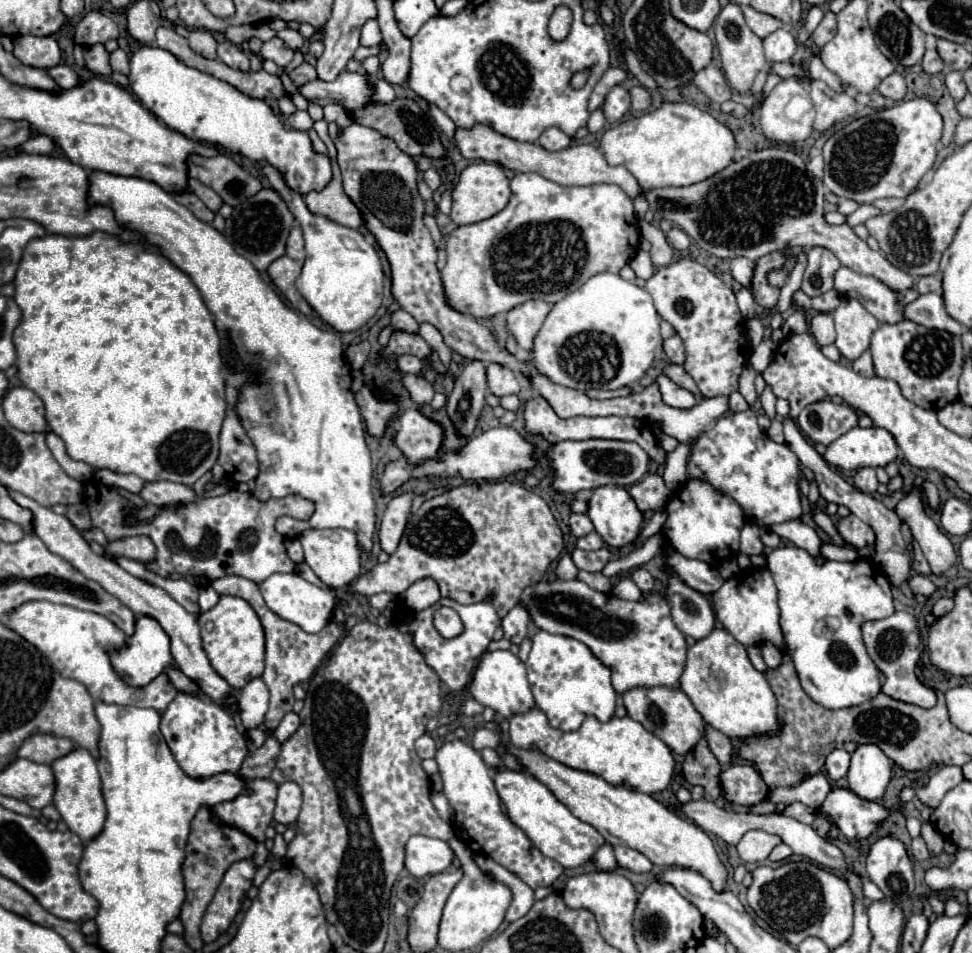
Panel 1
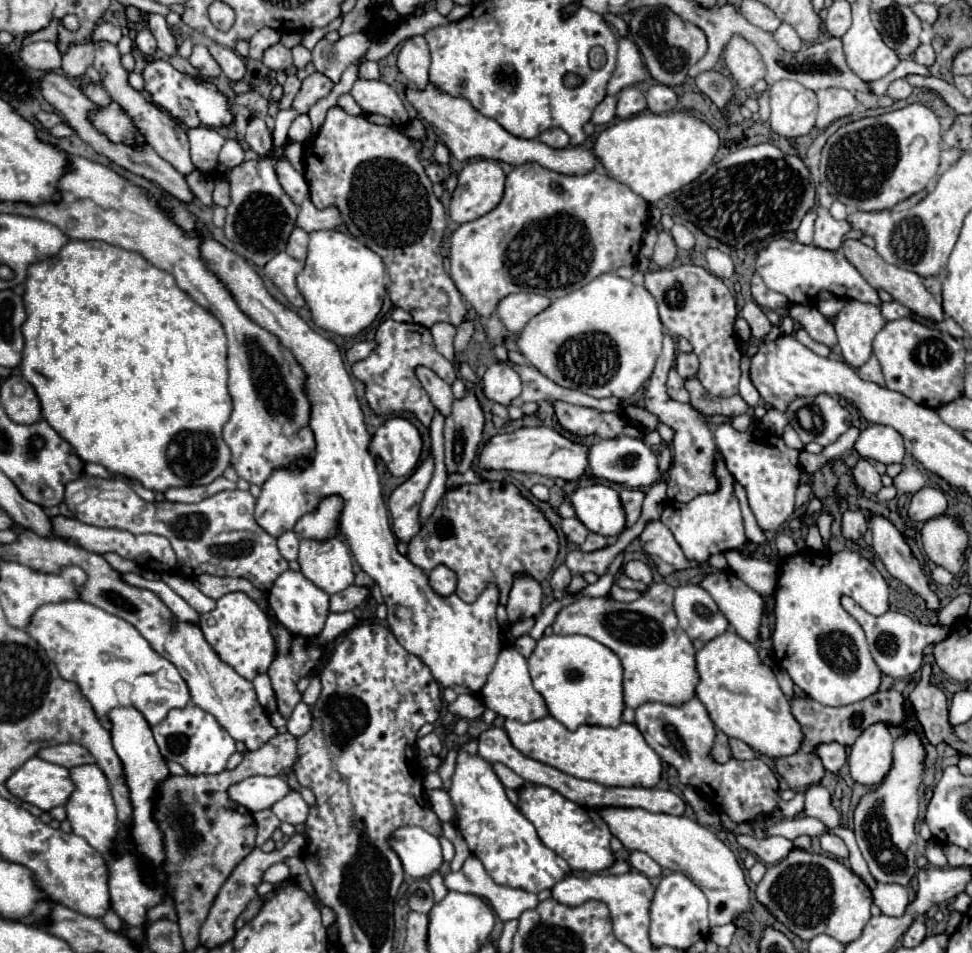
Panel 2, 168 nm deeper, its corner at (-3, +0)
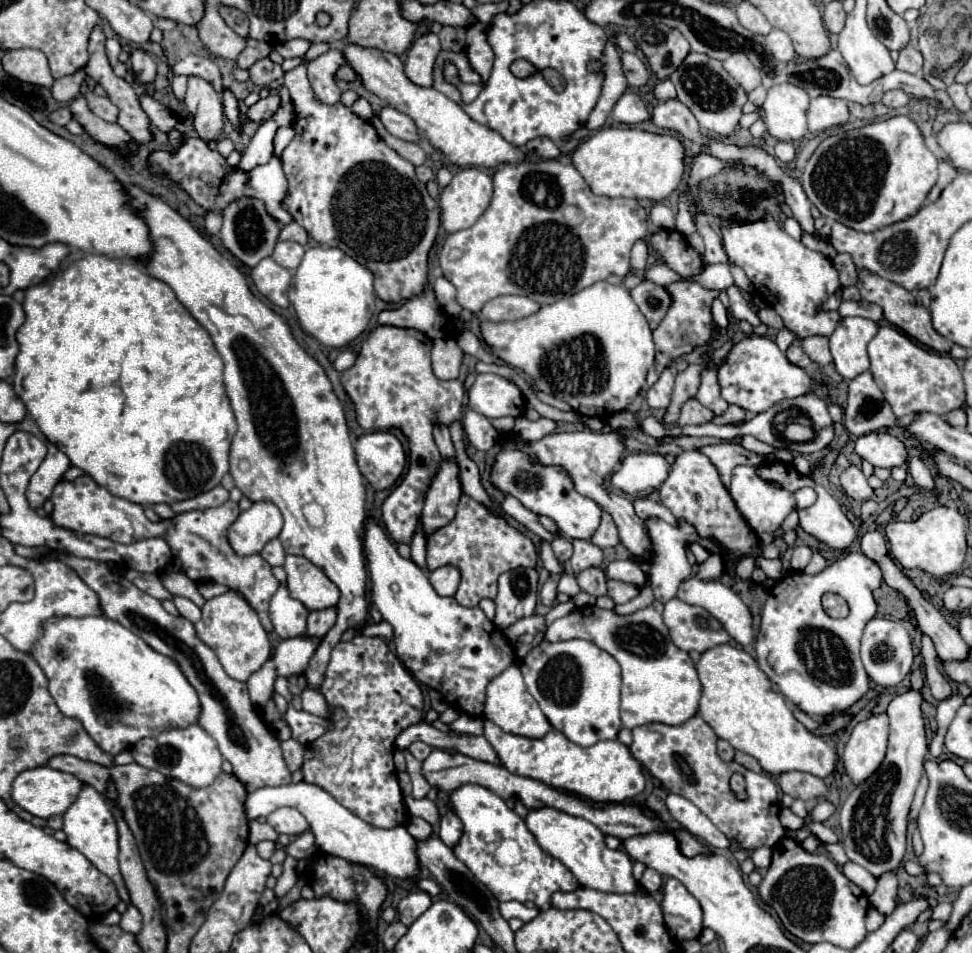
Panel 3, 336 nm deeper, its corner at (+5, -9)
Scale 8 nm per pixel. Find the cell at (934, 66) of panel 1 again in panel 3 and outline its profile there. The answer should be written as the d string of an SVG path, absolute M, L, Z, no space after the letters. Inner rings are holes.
M907 45L907 47L903 47L899 51L897 69L907 71L907 73L913 73L913 75L919 75L921 73L921 67L923 67L923 57L921 57L921 51L919 49Z

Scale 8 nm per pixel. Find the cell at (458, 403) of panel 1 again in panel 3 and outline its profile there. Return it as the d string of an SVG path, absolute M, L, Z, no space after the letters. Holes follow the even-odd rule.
M443 461L439 473L433 477L421 513L421 525L425 537L433 535L437 529L445 527L455 517L457 503L461 497L461 485L457 481L457 475L459 467Z

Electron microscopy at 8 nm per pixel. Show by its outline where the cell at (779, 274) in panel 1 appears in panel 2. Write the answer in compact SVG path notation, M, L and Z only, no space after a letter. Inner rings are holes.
M771 240L767 248L759 250L757 258L757 274L763 278L763 282L775 290L781 292L789 298L791 304L803 304L803 306L813 306L813 300L817 300L817 294L821 288L829 290L837 298L851 298L859 302L869 302L875 306L881 306L881 298L877 290L857 272L855 266L841 254L821 250L815 246L803 246L799 242L789 242L789 240Z

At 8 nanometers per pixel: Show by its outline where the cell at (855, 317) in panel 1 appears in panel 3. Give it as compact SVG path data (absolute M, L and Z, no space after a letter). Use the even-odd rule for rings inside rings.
M845 317L829 337L833 363L845 379L855 379L869 369L867 345L875 337L879 325L863 317Z

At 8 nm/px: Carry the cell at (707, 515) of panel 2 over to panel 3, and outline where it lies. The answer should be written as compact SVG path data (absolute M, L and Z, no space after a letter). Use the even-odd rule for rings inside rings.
M651 517L651 519L645 519L645 527L647 527L647 533L649 533L649 539L651 539L651 553L649 553L647 559L641 559L641 557L629 557L629 559L635 561L641 567L641 571L647 575L651 589L655 593L655 599L661 601L661 603L673 599L677 589L679 589L679 583L685 581L691 575L691 565L689 565L687 555L685 555L691 541L699 541L703 547L707 547L715 553L721 553L721 547L715 541L701 539L695 533L695 529L691 525L687 525L685 521L681 521L681 527L673 527L673 525L669 525L669 523L665 523L657 517Z

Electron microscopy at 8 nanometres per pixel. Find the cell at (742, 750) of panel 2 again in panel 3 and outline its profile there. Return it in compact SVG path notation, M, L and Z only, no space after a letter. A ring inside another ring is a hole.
M737 751L735 753L735 761L739 763L739 765L743 765L743 767L747 767L747 769L751 769L751 771L755 771L755 773L763 773L763 769L759 769L759 763L757 763L757 759L755 757L751 757L751 755L747 755L747 753L741 753L741 751Z

